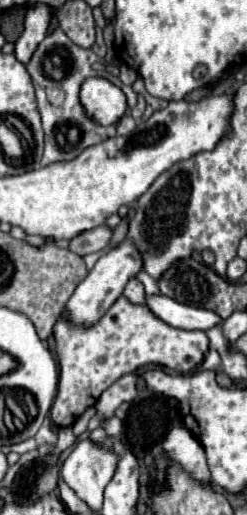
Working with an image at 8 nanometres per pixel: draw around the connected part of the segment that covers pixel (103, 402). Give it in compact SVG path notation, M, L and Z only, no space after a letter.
M125 374L117 382L113 382L97 400L95 408L101 416L109 418L113 412L127 400L133 400L137 396L137 374Z

